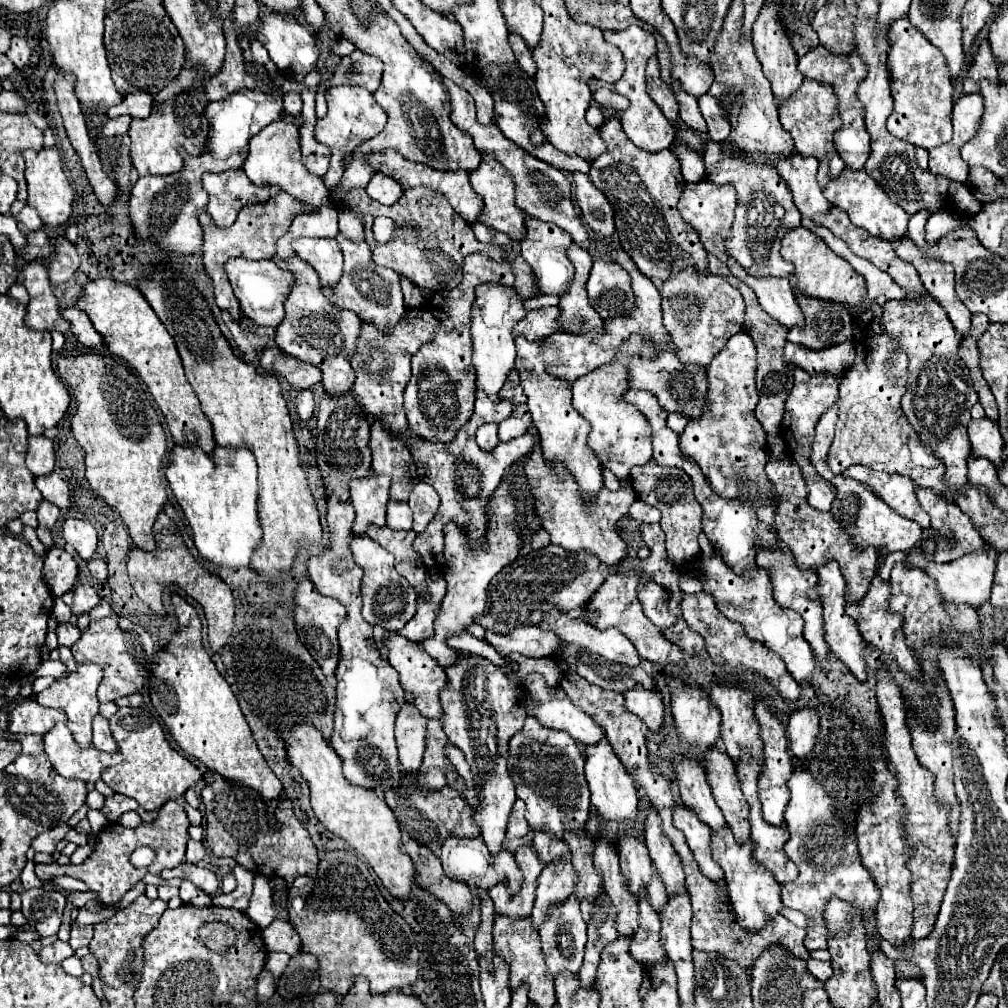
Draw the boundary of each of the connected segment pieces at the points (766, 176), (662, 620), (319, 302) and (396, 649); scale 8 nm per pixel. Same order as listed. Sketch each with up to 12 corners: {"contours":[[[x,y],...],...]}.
{"contours":[[[704,143],[706,177],[738,195],[726,251],[754,277],[790,277],[780,239],[800,211],[778,171]],[[654,581],[638,585],[644,615],[658,627],[678,619],[668,611],[668,591]],[[298,255],[276,343],[322,369],[330,395],[348,393],[360,319],[328,303]],[[384,631],[408,703],[440,719],[444,669],[418,643]]]}

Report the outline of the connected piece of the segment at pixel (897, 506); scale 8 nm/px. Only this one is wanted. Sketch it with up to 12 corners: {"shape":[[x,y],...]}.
{"shape":[[862,465],[844,475],[870,485],[902,517],[930,527],[912,479]]}

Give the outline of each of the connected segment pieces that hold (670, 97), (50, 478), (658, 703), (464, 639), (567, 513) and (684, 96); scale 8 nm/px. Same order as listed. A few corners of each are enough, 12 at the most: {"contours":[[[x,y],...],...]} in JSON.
{"contours":[[[656,57],[648,59],[648,95],[678,129],[676,95],[660,79]],[[56,475],[34,477],[38,491],[60,509],[70,505],[68,485]],[[632,687],[626,709],[650,731],[662,725],[664,705],[658,691]],[[468,631],[452,635],[450,647],[502,663],[502,657]],[[526,455],[536,515],[554,545],[608,567],[628,555],[616,523],[632,489],[596,495],[588,511],[568,471]],[[674,85],[680,119],[692,131],[706,133],[698,99]]]}

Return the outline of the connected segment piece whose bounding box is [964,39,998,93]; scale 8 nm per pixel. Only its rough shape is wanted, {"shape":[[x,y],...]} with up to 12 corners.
{"shape":[[988,39],[980,43],[964,77],[964,93],[978,93],[982,77],[998,81]]}

